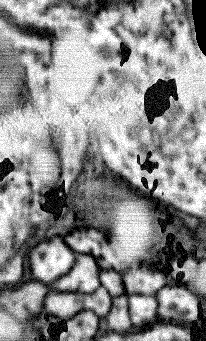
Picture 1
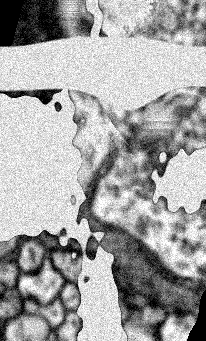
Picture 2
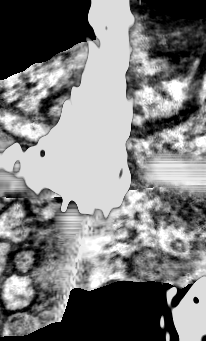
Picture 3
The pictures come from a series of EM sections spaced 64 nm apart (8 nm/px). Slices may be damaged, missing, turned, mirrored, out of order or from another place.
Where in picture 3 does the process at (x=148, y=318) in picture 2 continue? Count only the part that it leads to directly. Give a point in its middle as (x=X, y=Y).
(x=23, y=261)

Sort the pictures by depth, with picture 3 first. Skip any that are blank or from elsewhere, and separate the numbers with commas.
3, 2, 1

